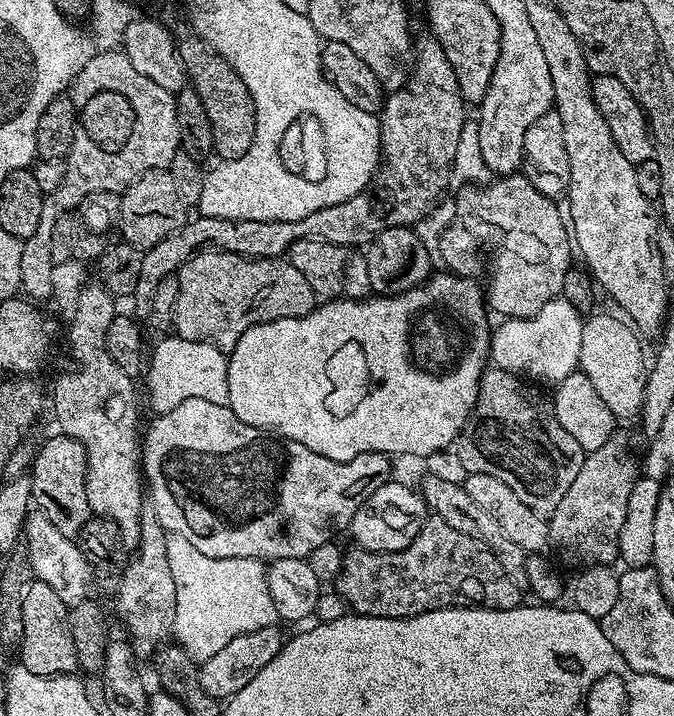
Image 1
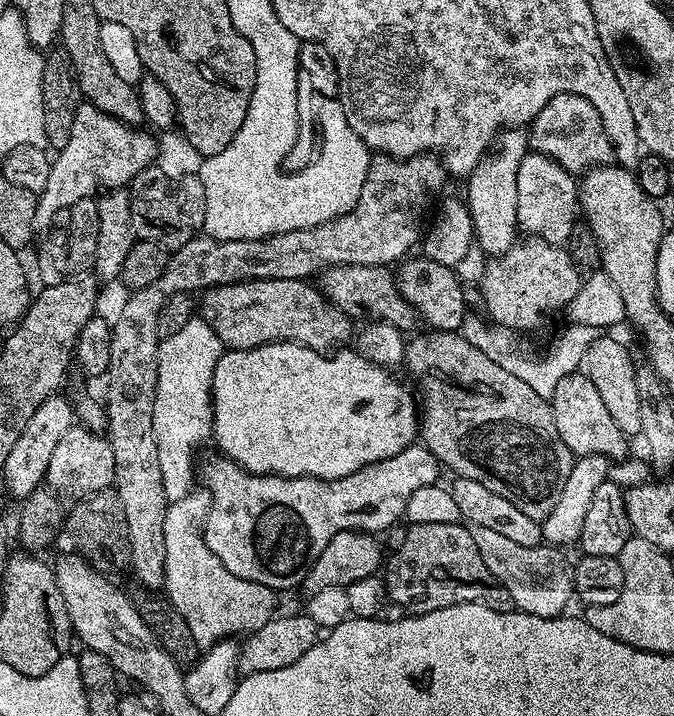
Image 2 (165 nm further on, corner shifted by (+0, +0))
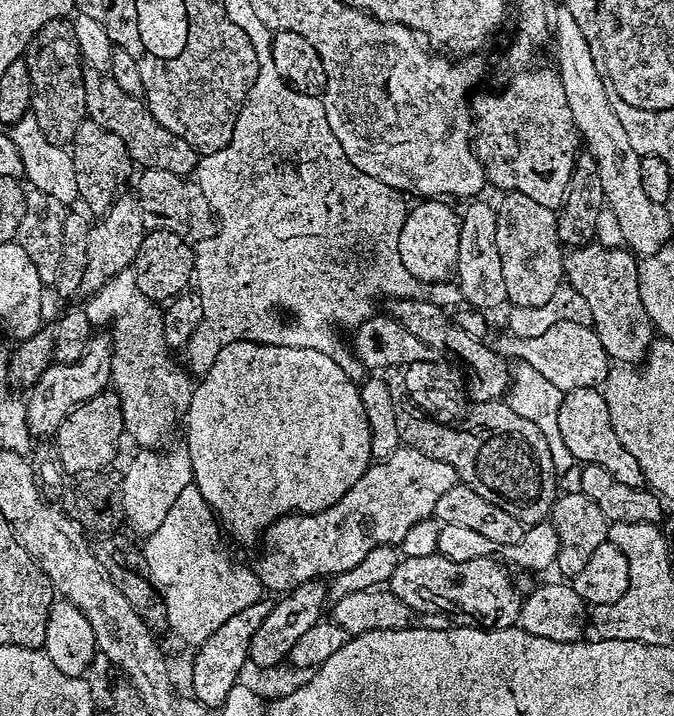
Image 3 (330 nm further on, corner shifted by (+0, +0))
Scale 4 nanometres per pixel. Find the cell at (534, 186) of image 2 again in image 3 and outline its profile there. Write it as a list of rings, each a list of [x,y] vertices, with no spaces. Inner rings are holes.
[[[513,191],[508,216],[497,215],[496,245],[502,258],[502,278],[506,282],[506,297],[521,308],[550,302],[554,290],[562,286],[566,273],[565,249],[556,233],[556,212],[534,202],[534,198]]]

